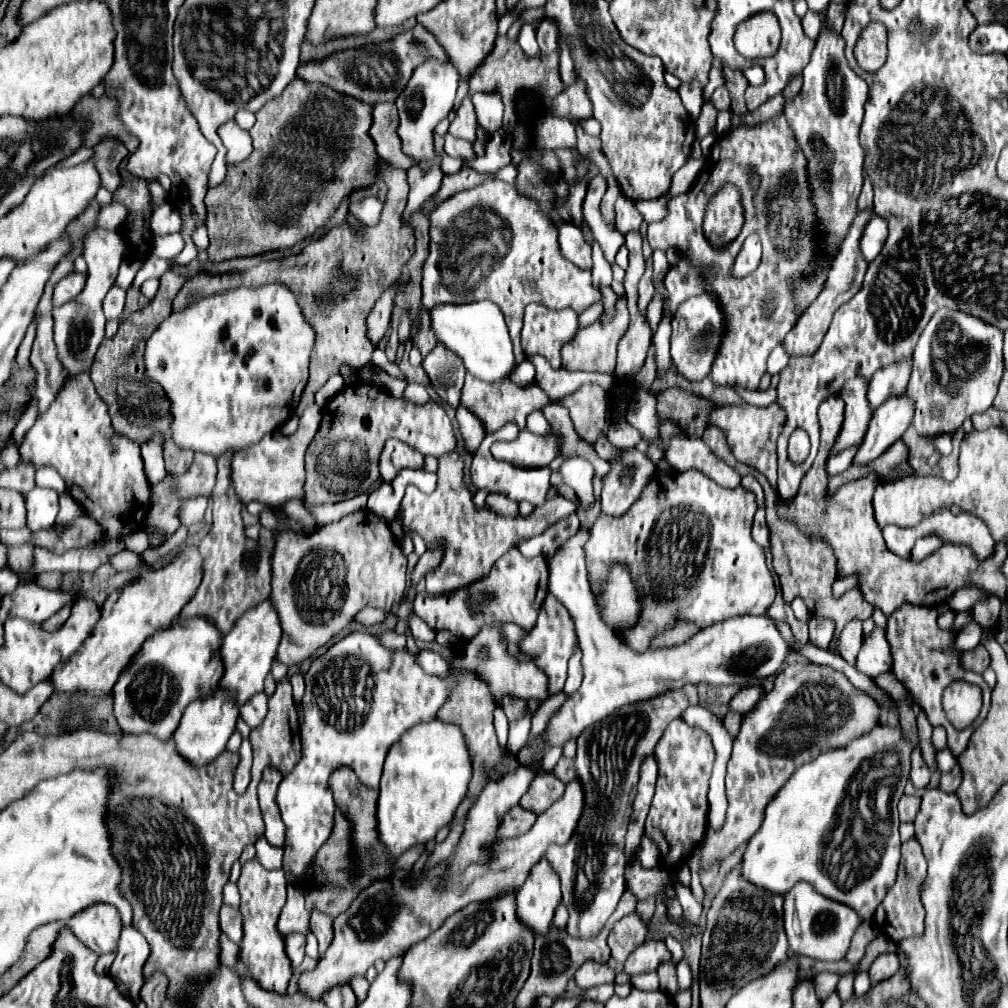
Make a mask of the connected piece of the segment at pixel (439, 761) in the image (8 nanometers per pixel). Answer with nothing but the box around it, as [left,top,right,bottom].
[376,720,470,860]

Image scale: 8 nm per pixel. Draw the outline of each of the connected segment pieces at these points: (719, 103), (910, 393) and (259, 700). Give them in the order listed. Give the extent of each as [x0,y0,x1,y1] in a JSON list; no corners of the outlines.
[[712,86,730,110],[906,308,1004,434],[240,692,268,728]]

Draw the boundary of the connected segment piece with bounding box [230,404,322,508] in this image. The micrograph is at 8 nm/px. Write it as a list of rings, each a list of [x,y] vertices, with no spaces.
[[[318,404],[308,406],[300,416],[300,426],[296,434],[282,436],[280,432],[272,432],[270,436],[262,438],[262,444],[254,444],[254,448],[244,448],[242,452],[234,452],[230,464],[230,480],[238,498],[248,504],[252,500],[262,502],[270,508],[280,506],[292,498],[302,498],[304,486],[304,452],[312,438],[318,432],[322,420],[322,408]]]

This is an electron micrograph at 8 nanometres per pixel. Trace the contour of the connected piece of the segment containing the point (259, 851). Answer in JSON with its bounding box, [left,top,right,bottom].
[255,836,284,869]

